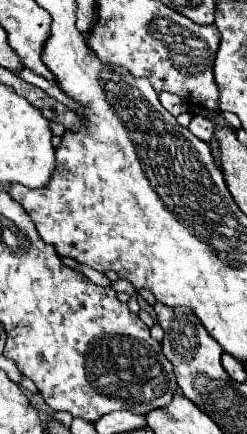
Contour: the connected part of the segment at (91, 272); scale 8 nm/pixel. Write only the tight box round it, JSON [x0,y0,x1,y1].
[76,264,112,286]

